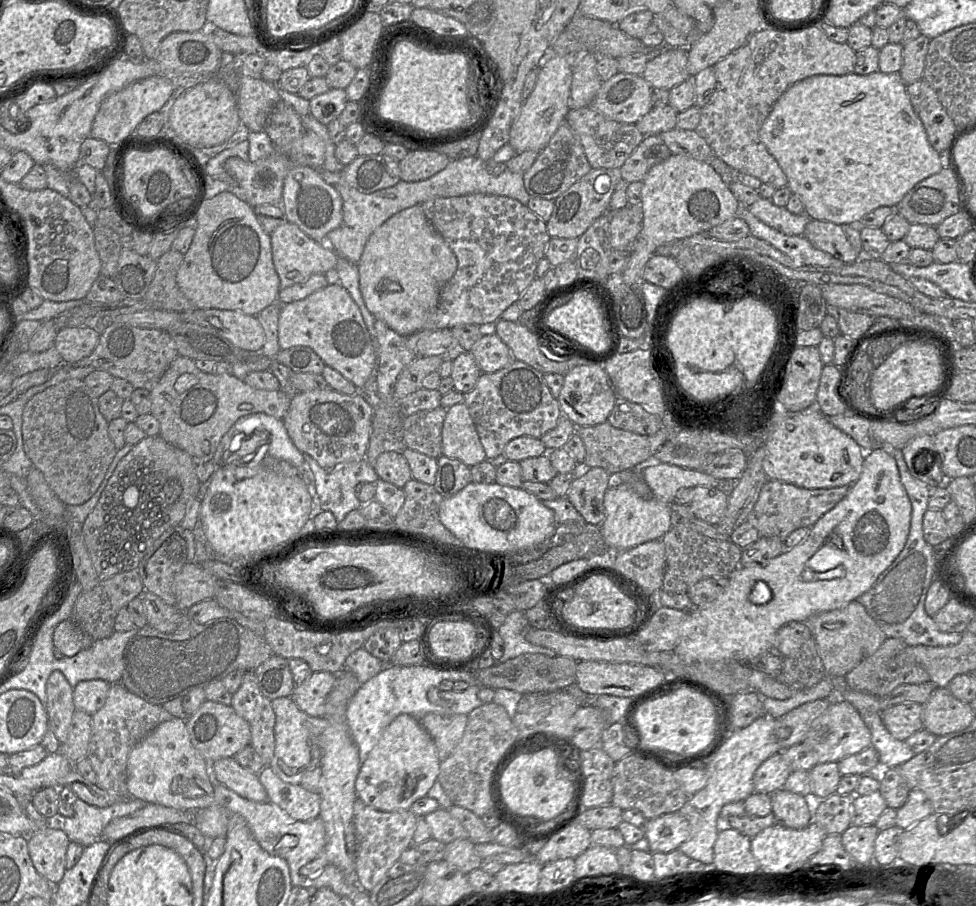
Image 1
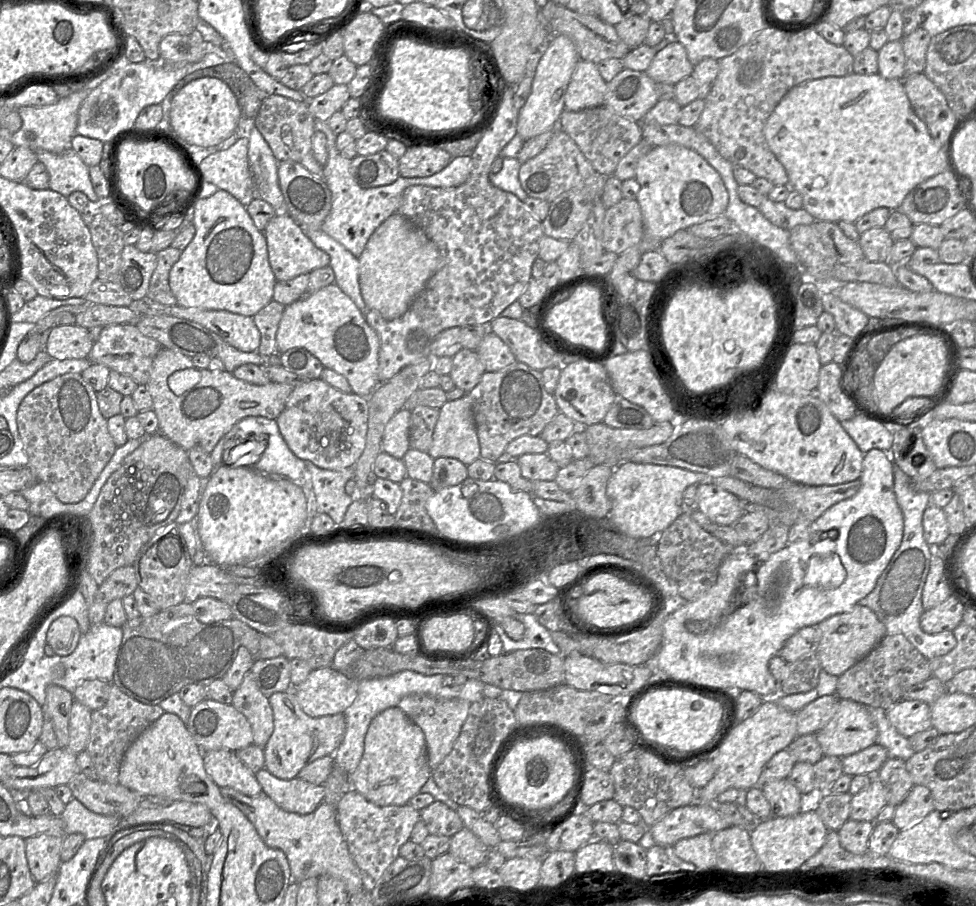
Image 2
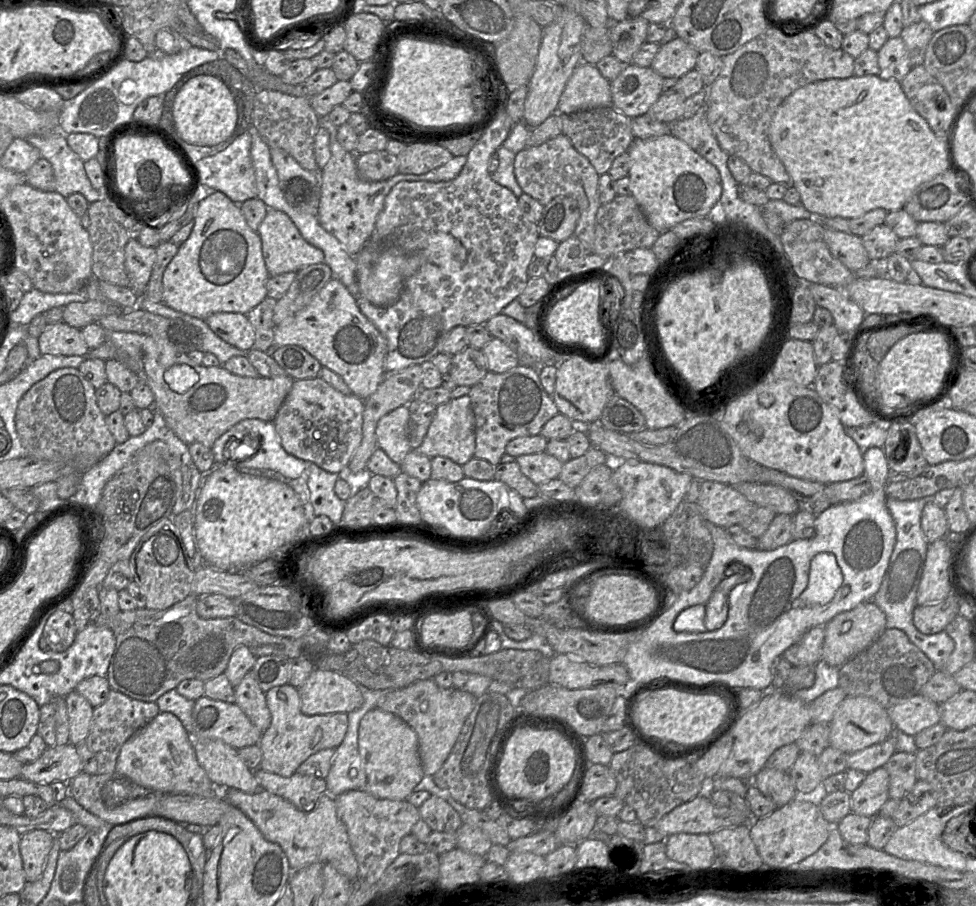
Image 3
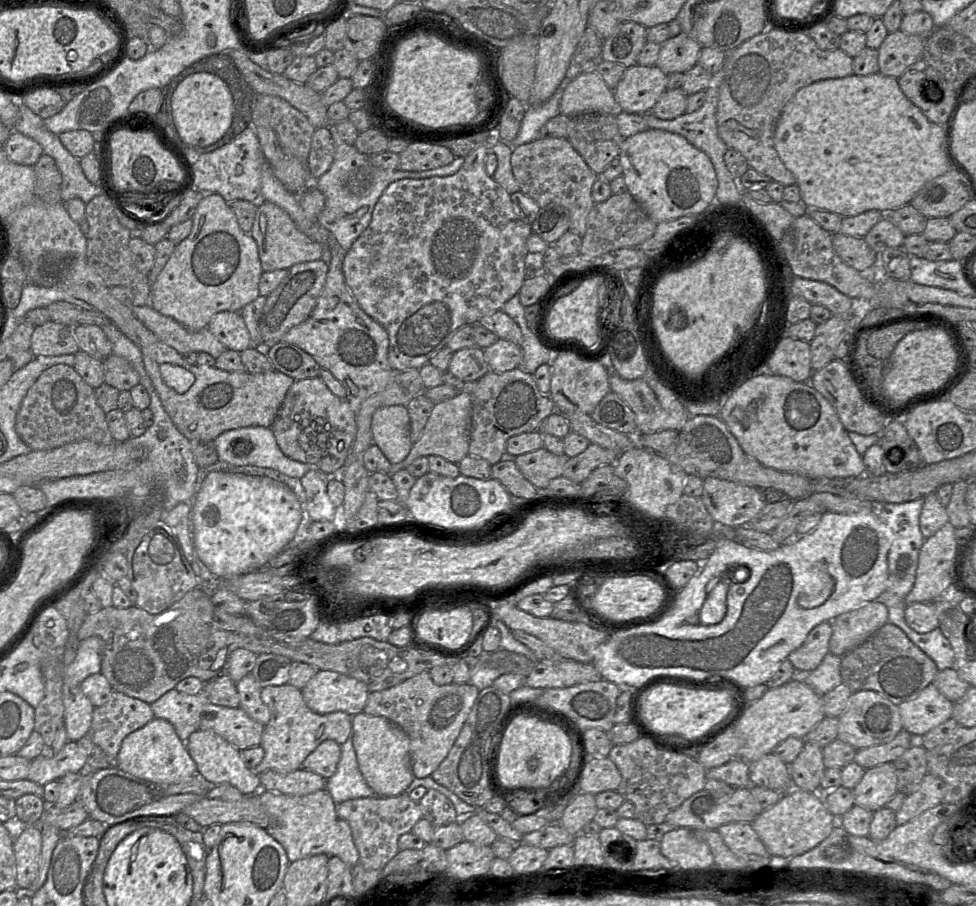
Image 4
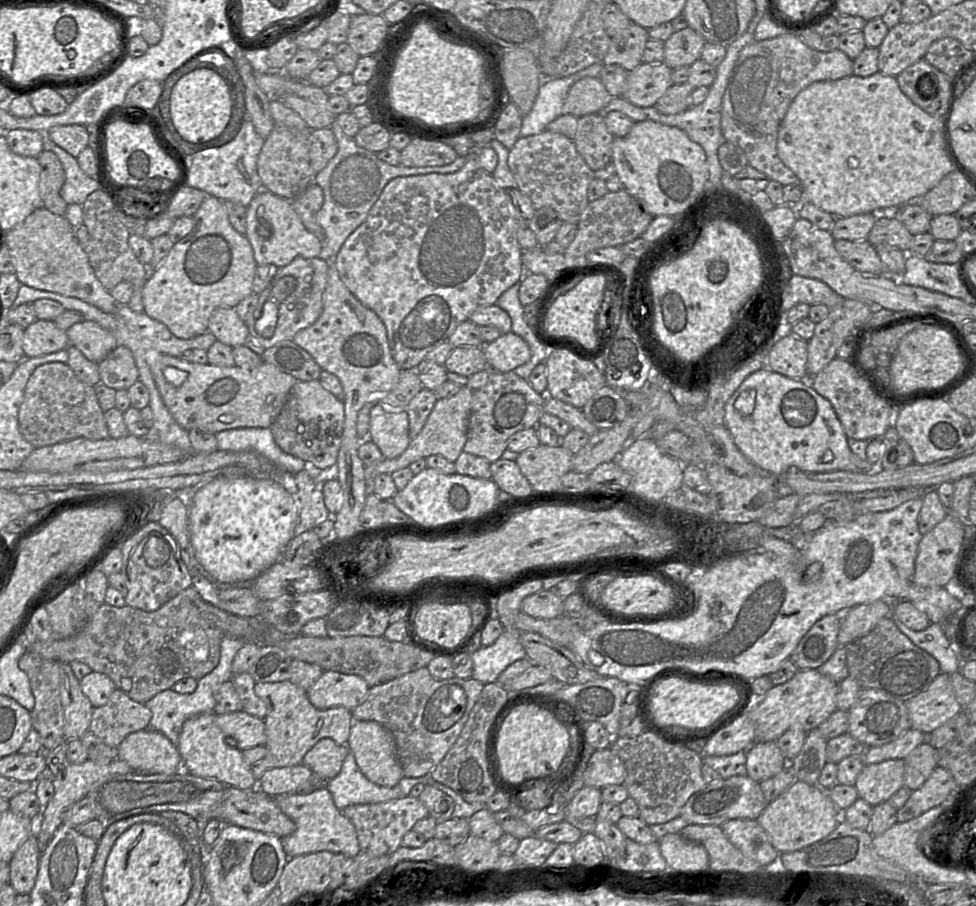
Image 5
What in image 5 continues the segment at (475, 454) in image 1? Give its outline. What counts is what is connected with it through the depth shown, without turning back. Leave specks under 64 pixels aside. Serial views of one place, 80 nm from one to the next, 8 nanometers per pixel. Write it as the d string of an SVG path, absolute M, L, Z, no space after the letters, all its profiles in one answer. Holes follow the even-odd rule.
M463 387L457 394L451 397L438 399L421 431L410 440L407 449L399 457L383 459L378 463L366 466L364 477L367 496L374 493L374 480L379 474L392 474L399 469L409 467L411 463L419 459L426 459L432 455L443 456L448 461L454 463L463 451L466 442L472 395L473 390Z

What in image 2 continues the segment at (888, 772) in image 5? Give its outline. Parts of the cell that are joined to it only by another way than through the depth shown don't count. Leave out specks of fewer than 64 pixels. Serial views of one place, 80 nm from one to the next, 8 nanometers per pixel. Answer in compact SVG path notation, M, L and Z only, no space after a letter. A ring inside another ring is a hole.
M874 776L867 789L852 795L850 803L850 818L857 821L875 822L880 811L887 805L885 788Z

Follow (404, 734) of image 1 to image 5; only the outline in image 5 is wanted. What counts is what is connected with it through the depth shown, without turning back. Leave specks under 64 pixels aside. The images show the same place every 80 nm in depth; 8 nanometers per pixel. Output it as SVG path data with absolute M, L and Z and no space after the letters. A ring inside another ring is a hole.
M354 721L347 742L361 772L373 783L394 787L404 777L395 739L375 721Z

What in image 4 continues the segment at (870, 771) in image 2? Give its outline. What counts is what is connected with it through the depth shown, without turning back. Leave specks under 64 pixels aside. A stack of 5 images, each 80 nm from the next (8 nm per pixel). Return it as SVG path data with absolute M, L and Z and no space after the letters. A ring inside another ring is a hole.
M902 729L890 742L857 750L853 761L864 769L893 762L911 747L910 739L911 733Z

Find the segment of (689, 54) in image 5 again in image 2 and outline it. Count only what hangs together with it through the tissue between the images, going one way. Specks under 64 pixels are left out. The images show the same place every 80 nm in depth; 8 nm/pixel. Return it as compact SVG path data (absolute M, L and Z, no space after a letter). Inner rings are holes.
M676 39L657 51L646 74L657 84L676 85L691 75L694 65L689 61L685 47Z

